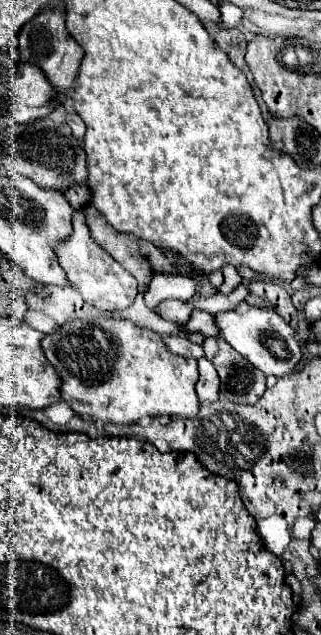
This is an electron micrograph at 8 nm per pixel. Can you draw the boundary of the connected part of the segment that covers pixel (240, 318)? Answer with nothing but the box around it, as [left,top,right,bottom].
[215,300,301,376]

